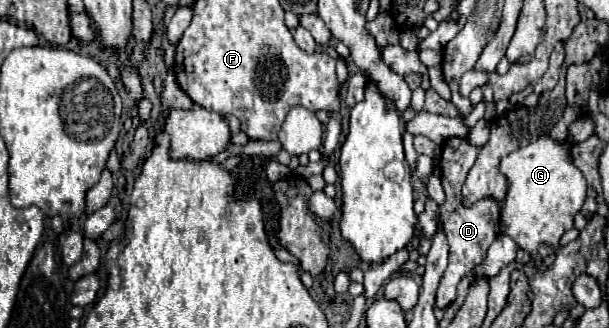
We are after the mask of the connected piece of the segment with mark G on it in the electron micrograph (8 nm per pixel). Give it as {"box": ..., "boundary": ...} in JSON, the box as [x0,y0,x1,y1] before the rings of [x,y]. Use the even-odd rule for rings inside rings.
{"box":[500,140,586,260],"boundary":[[[554,140],[530,142],[500,162],[500,172],[508,180],[508,192],[500,214],[500,230],[508,234],[534,260],[542,260],[558,250],[558,242],[572,228],[574,216],[586,200],[582,172],[572,164],[570,144]]]}

